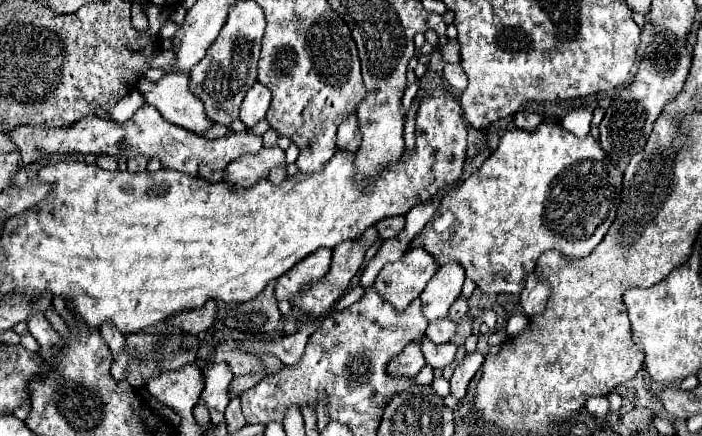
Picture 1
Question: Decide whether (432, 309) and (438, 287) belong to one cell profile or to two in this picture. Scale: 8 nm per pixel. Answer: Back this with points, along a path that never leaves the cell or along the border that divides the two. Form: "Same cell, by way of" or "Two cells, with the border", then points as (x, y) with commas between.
Same cell, by way of (435, 298)

